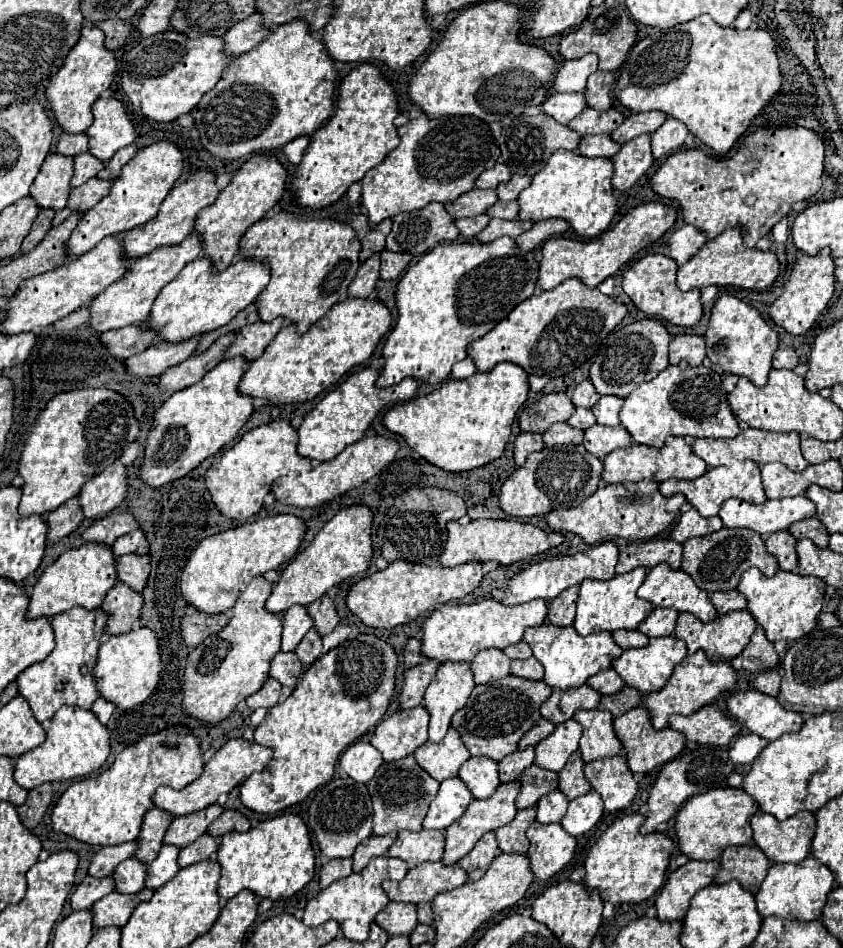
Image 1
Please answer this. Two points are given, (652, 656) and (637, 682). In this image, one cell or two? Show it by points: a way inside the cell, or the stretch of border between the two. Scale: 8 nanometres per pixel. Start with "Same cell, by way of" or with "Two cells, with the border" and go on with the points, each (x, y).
Same cell, by way of (642, 681)

